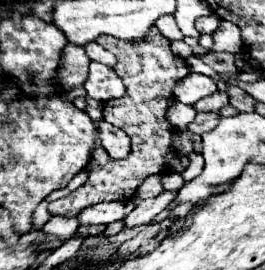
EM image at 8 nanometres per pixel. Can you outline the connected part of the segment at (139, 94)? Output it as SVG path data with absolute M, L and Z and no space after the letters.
M151 26L149 34L141 40L119 40L113 36L99 36L97 44L105 46L109 52L117 56L115 72L123 78L127 86L127 96L119 100L111 100L103 106L103 118L113 122L113 126L121 128L125 134L131 136L131 152L123 160L115 160L107 156L101 148L97 148L91 156L87 182L79 186L69 196L55 200L49 204L51 216L76 217L79 210L85 206L93 206L97 202L127 202L133 198L139 184L151 174L163 174L167 170L167 154L173 152L173 132L175 128L165 118L167 108L175 102L173 100L173 86L189 74L189 68L183 58L171 52L169 40Z

